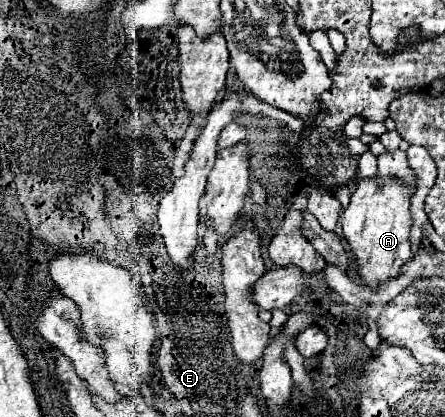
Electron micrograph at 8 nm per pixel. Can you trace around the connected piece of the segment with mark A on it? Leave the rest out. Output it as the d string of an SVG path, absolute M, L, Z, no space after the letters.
M403 151L385 153L377 157L379 173L375 179L361 179L357 183L355 193L351 195L351 205L343 211L343 237L349 245L349 257L355 261L357 277L367 287L379 287L387 279L399 277L403 263L413 259L409 247L409 231L411 231L411 213L409 213L409 195L417 187L417 179L413 177L407 155Z

